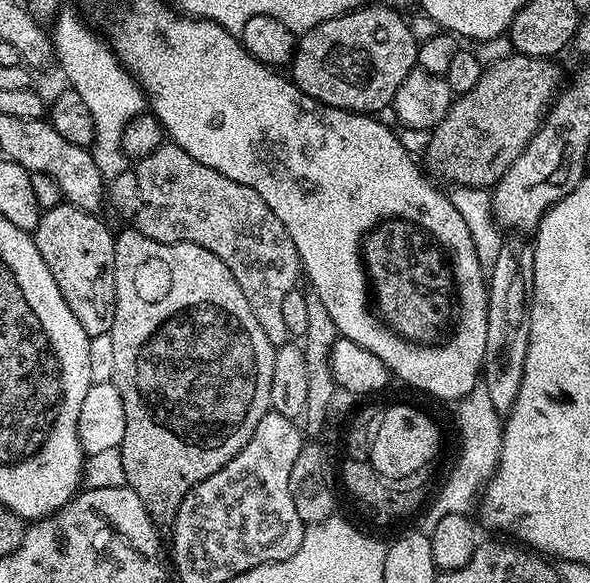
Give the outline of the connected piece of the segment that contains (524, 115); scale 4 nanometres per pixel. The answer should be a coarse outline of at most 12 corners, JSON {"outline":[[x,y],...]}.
{"outline":[[546,57],[488,64],[430,130],[426,168],[490,190],[560,92]]}

